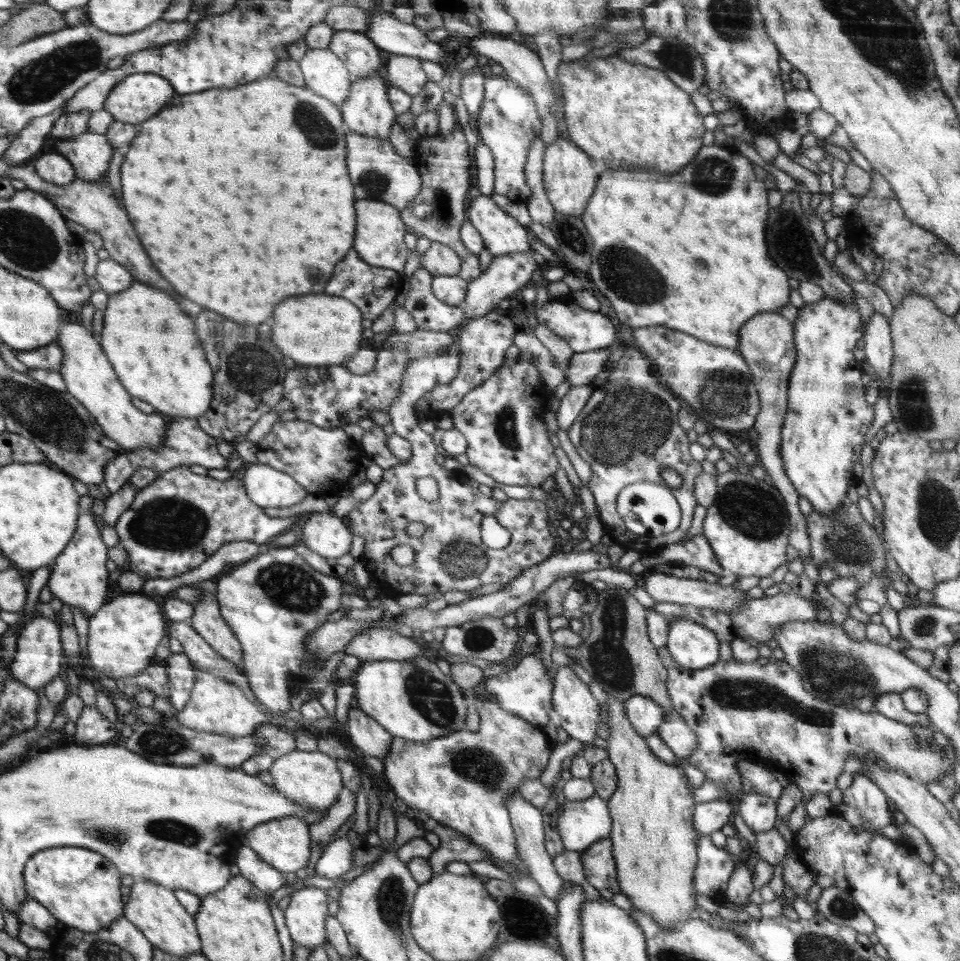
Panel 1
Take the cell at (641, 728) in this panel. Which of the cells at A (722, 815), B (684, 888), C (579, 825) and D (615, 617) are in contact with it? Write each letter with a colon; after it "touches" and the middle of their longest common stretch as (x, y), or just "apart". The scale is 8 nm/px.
A: apart
B: touches (630, 722)
C: apart
D: touches (651, 699)

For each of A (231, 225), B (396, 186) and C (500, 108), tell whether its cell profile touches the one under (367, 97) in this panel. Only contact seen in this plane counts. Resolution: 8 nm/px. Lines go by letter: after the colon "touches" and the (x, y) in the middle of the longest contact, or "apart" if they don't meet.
A: touches (343, 118)
B: touches (368, 135)
C: apart

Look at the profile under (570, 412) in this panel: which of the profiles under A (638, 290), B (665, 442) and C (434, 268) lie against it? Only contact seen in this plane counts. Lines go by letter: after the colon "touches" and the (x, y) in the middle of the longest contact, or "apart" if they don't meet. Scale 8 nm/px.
A: apart
B: touches (579, 412)
C: apart

